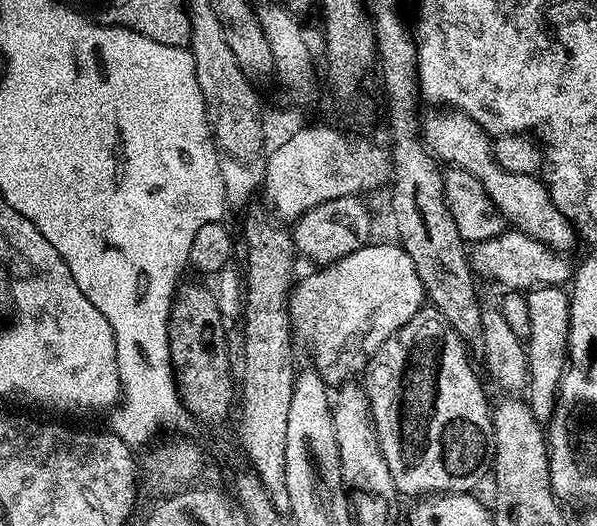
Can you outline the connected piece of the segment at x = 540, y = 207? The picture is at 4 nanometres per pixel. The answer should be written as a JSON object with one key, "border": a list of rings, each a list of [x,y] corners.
{"border":[[[444,107],[433,110],[433,113],[428,113],[425,117],[423,114],[422,140],[437,162],[470,171],[470,175],[474,175],[474,179],[482,183],[486,195],[490,195],[494,207],[504,216],[505,222],[511,228],[530,235],[530,239],[538,239],[538,243],[555,249],[558,253],[567,254],[568,249],[575,247],[577,226],[573,218],[552,202],[548,186],[539,176],[504,170],[492,153],[493,138],[485,133],[478,123],[474,123],[474,119]]]}

